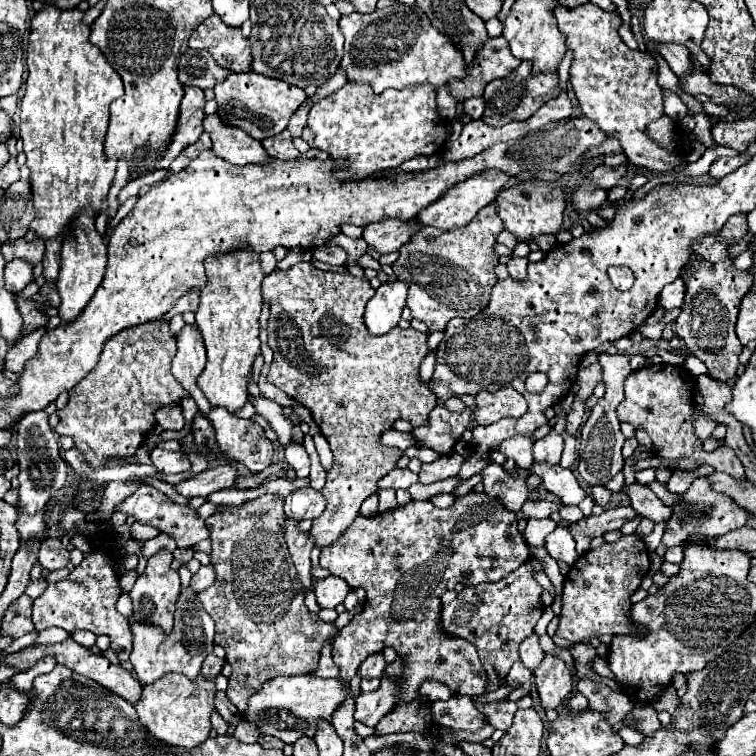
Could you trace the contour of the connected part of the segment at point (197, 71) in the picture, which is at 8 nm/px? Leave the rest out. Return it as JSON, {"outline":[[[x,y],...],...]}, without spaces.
{"outline":[[[188,49],[178,63],[178,79],[182,85],[192,85],[200,89],[212,89],[216,83],[224,81],[228,71],[218,67],[210,53]]]}

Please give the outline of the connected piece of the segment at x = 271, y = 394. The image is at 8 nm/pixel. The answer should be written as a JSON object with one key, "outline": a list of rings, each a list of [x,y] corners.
{"outline":[[[264,364],[261,369],[258,387],[262,396],[276,401],[280,406],[289,406],[292,407],[294,400],[286,395],[282,390],[275,387],[267,380],[267,374],[269,372],[270,365]]]}

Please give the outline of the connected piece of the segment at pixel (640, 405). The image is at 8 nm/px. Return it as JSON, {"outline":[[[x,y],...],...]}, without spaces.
{"outline":[[[660,363],[660,365],[646,365],[638,371],[632,371],[626,381],[624,381],[624,393],[626,393],[626,399],[616,407],[618,411],[618,419],[620,421],[628,421],[630,425],[634,427],[644,427],[646,433],[652,437],[652,443],[654,443],[654,455],[656,457],[662,457],[662,459],[668,459],[668,461],[674,461],[674,459],[680,459],[680,457],[694,457],[694,459],[700,459],[700,461],[710,461],[710,455],[712,455],[712,463],[706,463],[706,465],[712,465],[716,471],[724,471],[732,477],[746,477],[744,475],[744,467],[740,463],[740,459],[736,457],[736,453],[730,449],[730,447],[720,447],[712,453],[706,453],[704,451],[704,441],[696,437],[694,433],[694,399],[692,399],[692,389],[694,389],[694,377],[684,369],[684,367],[676,367],[676,365],[666,365],[666,363]]]}

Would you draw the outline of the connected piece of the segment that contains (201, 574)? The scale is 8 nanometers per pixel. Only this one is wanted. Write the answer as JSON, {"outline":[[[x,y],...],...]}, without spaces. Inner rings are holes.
{"outline":[[[212,565],[200,567],[198,573],[192,575],[192,587],[194,589],[200,589],[200,591],[204,591],[210,585],[214,585],[214,581],[216,581],[216,571],[214,571]]]}

